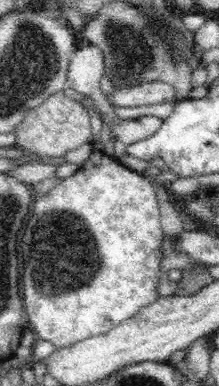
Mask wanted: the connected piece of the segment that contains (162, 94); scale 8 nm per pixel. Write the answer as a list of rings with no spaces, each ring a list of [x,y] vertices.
[[[149,82],[133,87],[114,88],[113,93],[108,93],[106,97],[111,97],[110,102],[118,107],[138,107],[140,105],[156,105],[157,103],[172,102],[175,99],[175,90],[172,86],[162,82]]]

